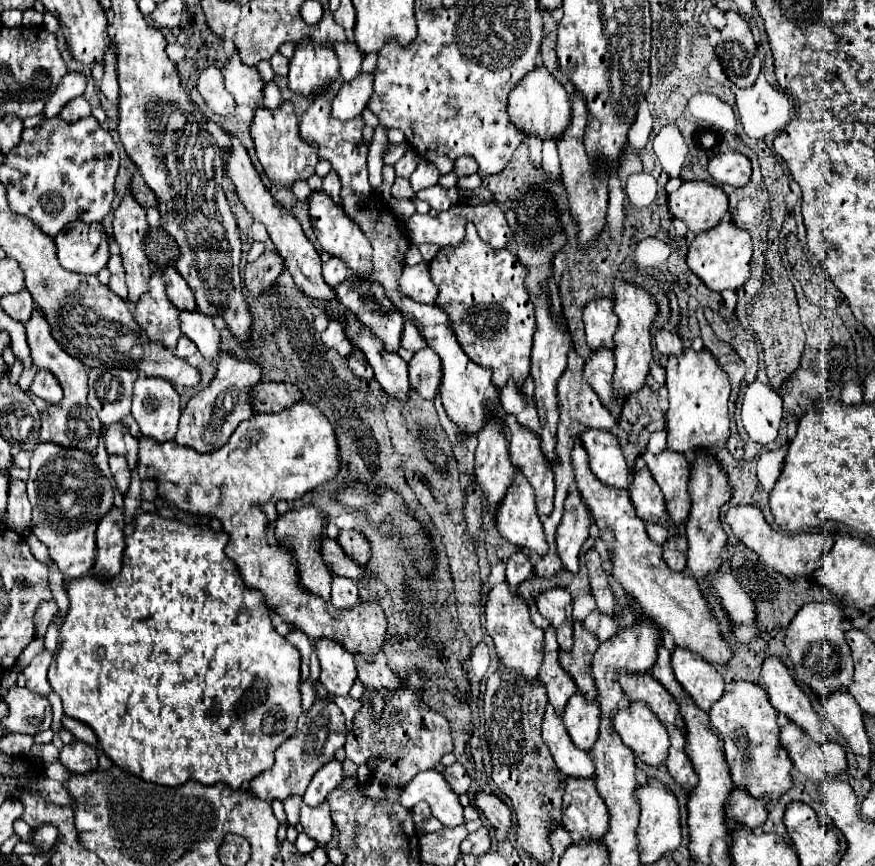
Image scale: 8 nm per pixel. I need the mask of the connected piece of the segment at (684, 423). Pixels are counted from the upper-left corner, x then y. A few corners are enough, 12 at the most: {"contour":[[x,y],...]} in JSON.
{"contour":[[685,349],[667,365],[667,449],[729,441],[729,379]]}

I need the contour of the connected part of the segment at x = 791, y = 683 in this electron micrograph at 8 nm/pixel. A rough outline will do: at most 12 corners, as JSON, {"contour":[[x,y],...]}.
{"contour":[[777,655],[761,677],[771,705],[799,723],[817,743],[821,721]]}

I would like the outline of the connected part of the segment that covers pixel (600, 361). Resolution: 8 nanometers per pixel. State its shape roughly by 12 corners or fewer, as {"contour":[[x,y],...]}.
{"contour":[[595,351],[583,379],[617,417],[613,351]]}

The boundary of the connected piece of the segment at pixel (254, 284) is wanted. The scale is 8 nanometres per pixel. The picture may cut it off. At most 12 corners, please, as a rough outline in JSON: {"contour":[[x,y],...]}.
{"contour":[[265,251],[245,267],[245,289],[259,297],[283,271],[283,257]]}

